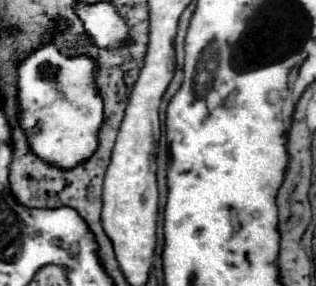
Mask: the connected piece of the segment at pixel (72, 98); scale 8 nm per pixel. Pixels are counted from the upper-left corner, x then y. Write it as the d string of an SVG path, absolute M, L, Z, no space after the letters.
M53 19L53 27L47 31L49 39L39 45L39 49L31 51L23 61L17 63L17 107L19 107L19 123L27 137L31 153L35 153L45 163L59 167L63 171L85 163L99 149L99 129L103 125L103 99L97 87L97 59L89 55L65 57L55 45L53 37L63 33L69 27L65 19Z

